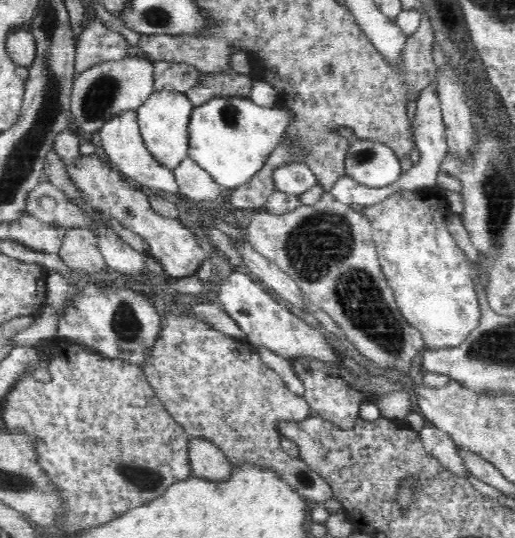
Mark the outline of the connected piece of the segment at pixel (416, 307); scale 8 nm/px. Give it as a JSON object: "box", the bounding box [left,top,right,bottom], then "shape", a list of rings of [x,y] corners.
{"box":[363,188,482,350],"shape":[[[429,188],[429,192],[427,192],[427,190],[421,189],[399,189],[383,199],[382,202],[365,207],[363,212],[363,215],[366,216],[366,218],[369,220],[369,224],[371,225],[371,236],[373,237],[373,241],[375,241],[381,271],[384,272],[385,279],[387,280],[389,287],[394,292],[397,308],[406,318],[406,321],[411,326],[413,326],[413,328],[416,328],[420,331],[420,333],[423,335],[425,347],[427,349],[430,348],[431,350],[459,346],[469,336],[469,333],[471,333],[473,329],[476,329],[480,325],[481,302],[479,302],[479,300],[482,301],[481,298],[477,297],[475,286],[473,286],[473,274],[475,274],[475,272],[479,274],[479,268],[475,268],[475,266],[473,266],[473,264],[471,264],[471,262],[465,258],[465,254],[459,250],[459,246],[453,242],[453,238],[449,236],[447,228],[443,226],[443,224],[445,224],[445,218],[447,218],[447,205],[445,205],[445,202],[443,202],[441,198],[421,198],[421,196],[441,196],[441,194],[437,194],[435,190],[439,190],[439,188]]]}

